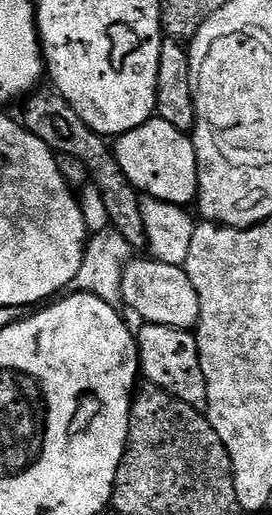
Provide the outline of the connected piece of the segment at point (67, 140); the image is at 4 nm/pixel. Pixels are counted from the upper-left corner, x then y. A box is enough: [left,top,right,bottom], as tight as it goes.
[20,88,146,248]

